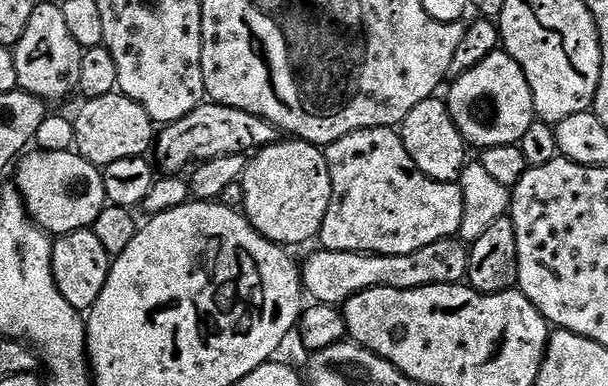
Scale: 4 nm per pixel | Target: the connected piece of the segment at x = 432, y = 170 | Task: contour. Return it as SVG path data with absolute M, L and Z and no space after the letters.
M433 96L424 103L416 103L416 107L412 107L410 114L401 123L400 136L408 155L412 155L421 173L434 181L454 183L461 178L462 170L468 164L468 146L452 119L449 104L445 100L438 100L437 96Z

